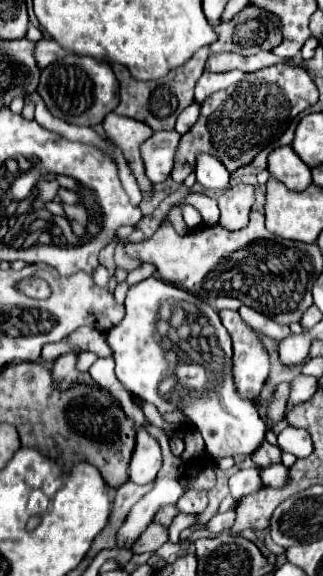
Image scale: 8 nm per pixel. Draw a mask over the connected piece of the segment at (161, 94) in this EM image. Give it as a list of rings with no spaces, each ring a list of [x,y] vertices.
[[[208,47],[198,49],[184,65],[172,69],[166,77],[156,79],[156,81],[138,81],[130,75],[128,67],[122,63],[112,63],[112,71],[116,79],[120,81],[120,105],[114,109],[118,115],[138,119],[146,125],[150,125],[154,131],[162,129],[174,129],[176,117],[190,105],[194,103],[194,85],[204,73],[204,63],[208,59]]]

